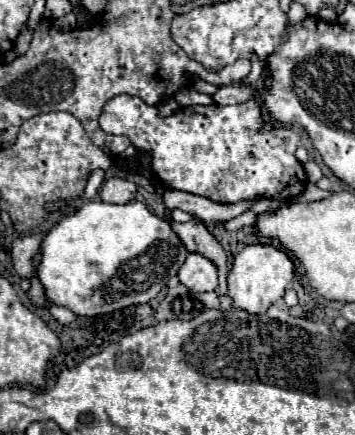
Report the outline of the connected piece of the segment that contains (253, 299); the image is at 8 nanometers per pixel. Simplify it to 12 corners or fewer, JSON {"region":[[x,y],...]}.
{"region":[[267,244],[235,254],[233,308],[263,314],[293,280],[291,258]]}

